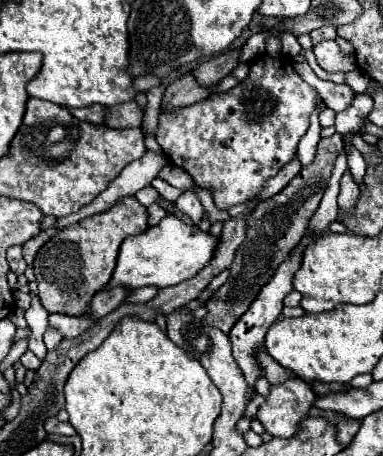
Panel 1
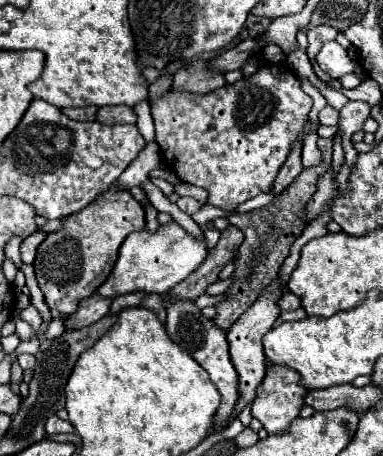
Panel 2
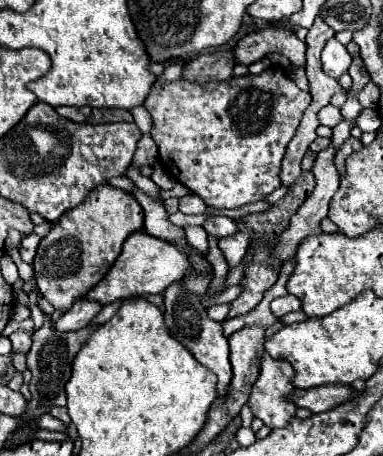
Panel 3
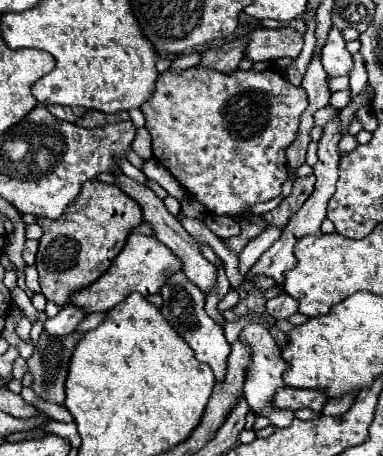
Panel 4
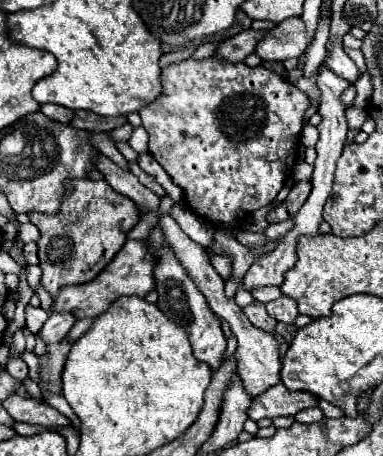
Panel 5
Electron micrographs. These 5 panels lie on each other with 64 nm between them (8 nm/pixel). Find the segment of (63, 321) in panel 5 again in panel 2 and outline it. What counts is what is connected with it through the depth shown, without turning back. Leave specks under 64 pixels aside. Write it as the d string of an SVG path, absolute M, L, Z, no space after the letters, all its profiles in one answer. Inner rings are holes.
M92 294L88 300L80 302L80 308L72 316L68 316L68 320L72 320L72 324L76 324L76 328L90 326L110 312L112 300L114 298L104 298L100 294Z

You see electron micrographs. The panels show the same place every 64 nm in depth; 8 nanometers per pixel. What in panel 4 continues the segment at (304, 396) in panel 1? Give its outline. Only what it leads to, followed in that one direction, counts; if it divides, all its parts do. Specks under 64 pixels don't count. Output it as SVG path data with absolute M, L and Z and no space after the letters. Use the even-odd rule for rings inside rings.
M248 324L242 332L240 332L242 340L250 344L252 348L252 368L248 368L248 384L244 384L244 396L246 396L246 402L248 406L252 408L254 414L262 414L270 420L272 426L276 428L284 428L284 426L290 426L290 422L294 420L294 412L292 410L282 410L282 408L276 408L272 402L274 402L274 394L284 388L284 372L288 370L288 364L282 360L282 356L278 354L278 348L276 348L276 342L272 340L270 332L258 324Z

